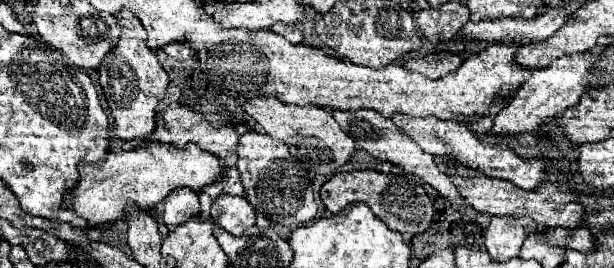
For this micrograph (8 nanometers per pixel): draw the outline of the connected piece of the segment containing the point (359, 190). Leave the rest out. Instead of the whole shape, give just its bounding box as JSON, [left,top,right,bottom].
[320,170,434,238]

